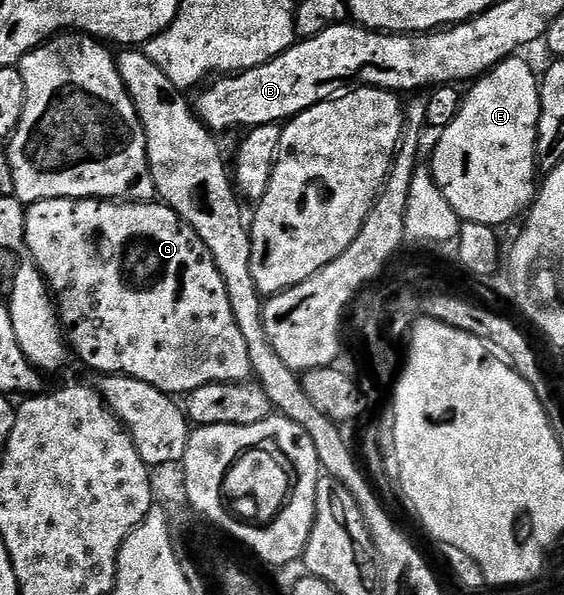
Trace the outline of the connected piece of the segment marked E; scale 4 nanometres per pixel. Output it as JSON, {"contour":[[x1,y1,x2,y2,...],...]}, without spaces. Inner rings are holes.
{"contour":[[511,56,505,58,499,66,495,66,493,70,482,75,469,87,470,91,465,91,462,104,458,108,458,114,448,123,441,131,442,134,438,138,438,143,434,146,434,159,428,162,428,165,434,175,436,184,440,188,440,192,444,192,444,196,448,200,448,204,452,204,452,208,458,213,462,222,479,222,480,224,488,224,495,228,502,228,505,222,510,222,513,218,521,219,523,215,529,211,536,197,536,181,534,182,534,174,539,173,538,157,536,156,536,144,538,143,538,121,540,120,540,96,538,95,538,87,540,85,539,75,534,75,534,70,528,63,522,59,522,56]]}

